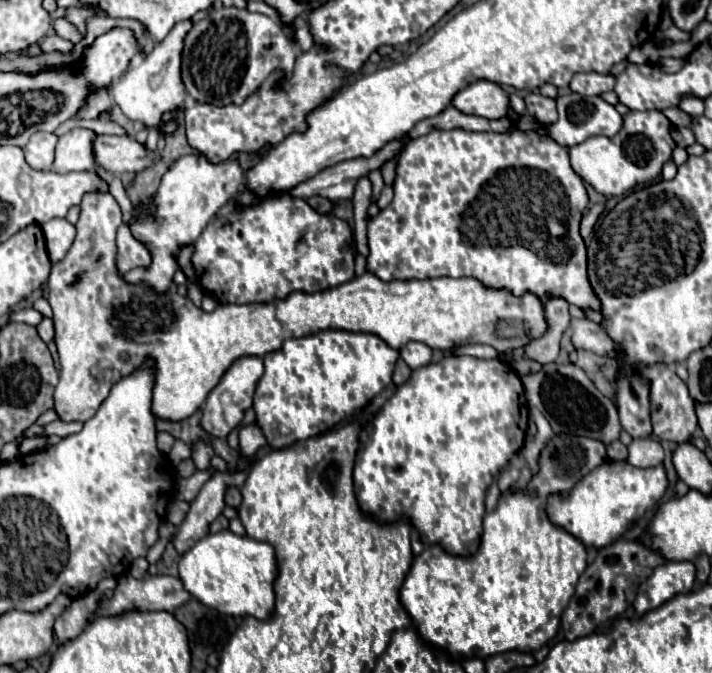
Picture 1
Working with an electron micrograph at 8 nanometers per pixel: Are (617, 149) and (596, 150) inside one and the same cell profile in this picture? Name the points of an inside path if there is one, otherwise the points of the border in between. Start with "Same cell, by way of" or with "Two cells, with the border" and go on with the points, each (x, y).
Same cell, by way of (601, 155)

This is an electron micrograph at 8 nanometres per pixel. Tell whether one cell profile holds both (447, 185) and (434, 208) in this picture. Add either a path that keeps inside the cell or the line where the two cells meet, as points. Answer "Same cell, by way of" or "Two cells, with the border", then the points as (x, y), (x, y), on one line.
Same cell, by way of (441, 195)

